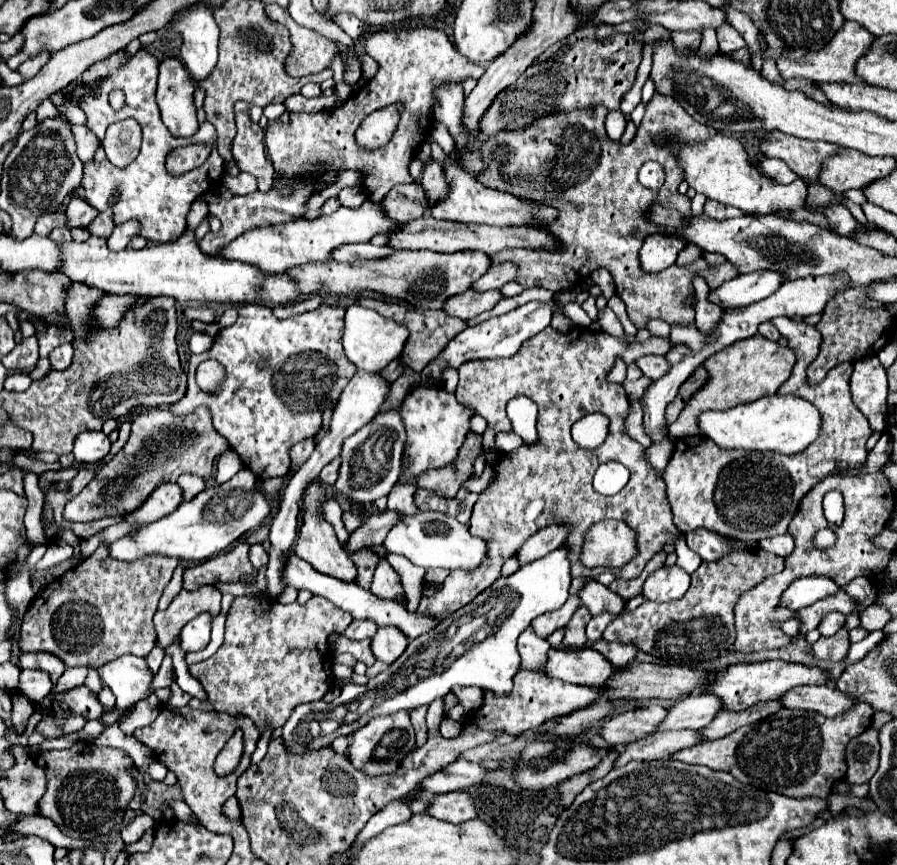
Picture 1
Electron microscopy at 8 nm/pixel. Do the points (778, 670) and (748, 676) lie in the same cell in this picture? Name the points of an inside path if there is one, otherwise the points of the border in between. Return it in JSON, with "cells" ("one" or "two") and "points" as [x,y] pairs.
{"cells":"one","points":[[763,672]]}

